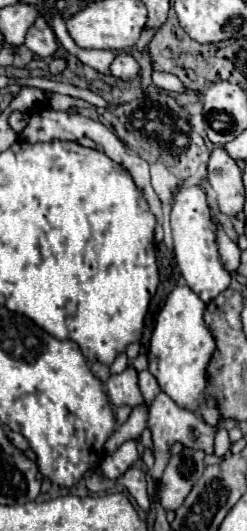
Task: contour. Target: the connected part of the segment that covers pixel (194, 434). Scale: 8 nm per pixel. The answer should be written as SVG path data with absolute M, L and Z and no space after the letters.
M160 392L154 398L154 402L150 404L148 428L150 428L152 440L154 440L154 458L156 458L154 474L152 474L154 480L160 480L160 476L162 476L166 464L168 464L168 458L170 458L170 446L174 442L182 442L184 446L190 446L190 448L200 448L206 454L214 452L214 432L216 432L216 428L204 424L202 418L196 416L192 410L186 410L186 408L180 408L178 404L174 404L174 400L164 392Z

